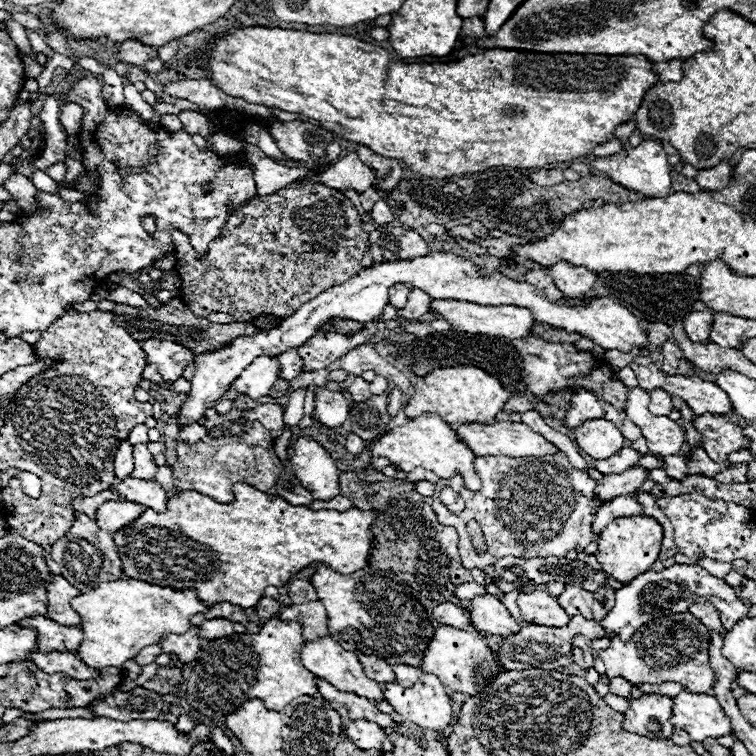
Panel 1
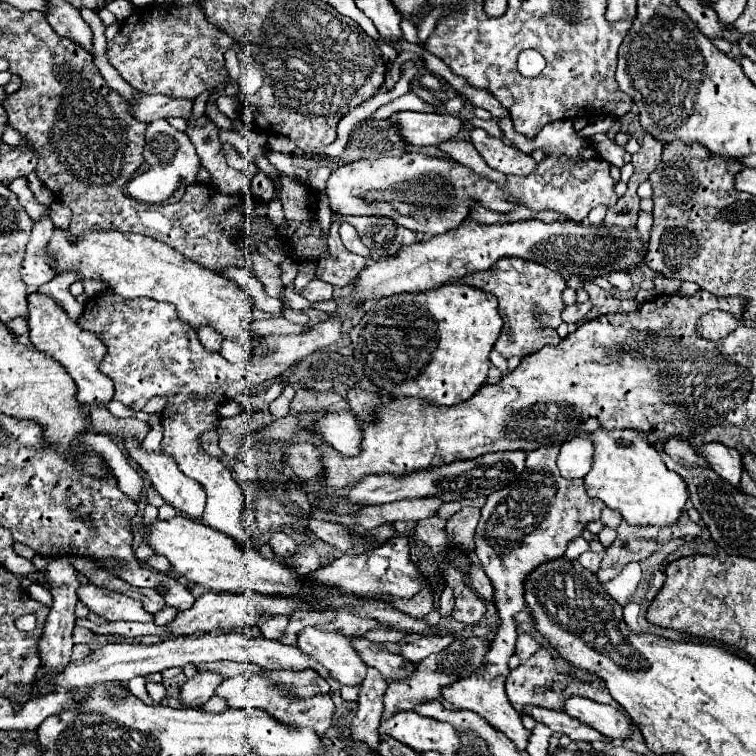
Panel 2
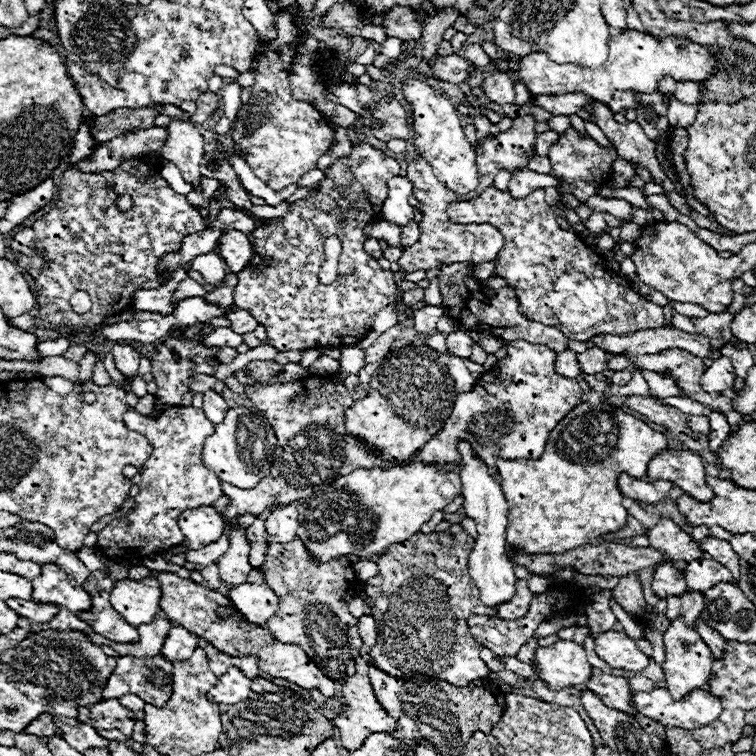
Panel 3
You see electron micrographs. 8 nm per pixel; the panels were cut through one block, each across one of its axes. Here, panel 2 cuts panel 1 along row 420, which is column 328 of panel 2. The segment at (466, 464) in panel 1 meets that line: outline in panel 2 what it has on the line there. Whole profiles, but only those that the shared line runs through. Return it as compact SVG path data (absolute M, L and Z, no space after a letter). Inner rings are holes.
M348 406L340 410L324 410L314 422L314 432L342 456L360 454L362 426Z

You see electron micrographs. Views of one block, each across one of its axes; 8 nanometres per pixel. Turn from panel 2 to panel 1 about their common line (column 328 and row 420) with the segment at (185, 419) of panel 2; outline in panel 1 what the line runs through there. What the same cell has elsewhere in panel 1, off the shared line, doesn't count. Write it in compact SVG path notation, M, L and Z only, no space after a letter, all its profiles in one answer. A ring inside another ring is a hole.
M320 386L318 392L316 392L312 416L318 422L322 422L324 426L338 428L350 416L350 408L348 408L346 398L340 392L330 392L326 386Z

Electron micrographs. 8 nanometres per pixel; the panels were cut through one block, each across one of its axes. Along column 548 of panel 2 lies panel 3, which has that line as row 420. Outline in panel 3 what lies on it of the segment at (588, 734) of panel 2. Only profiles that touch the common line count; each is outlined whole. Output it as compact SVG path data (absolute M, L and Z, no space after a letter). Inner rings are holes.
M712 412L708 418L710 418L710 428L712 428L710 446L716 452L722 446L722 442L730 436L730 424L722 412Z

